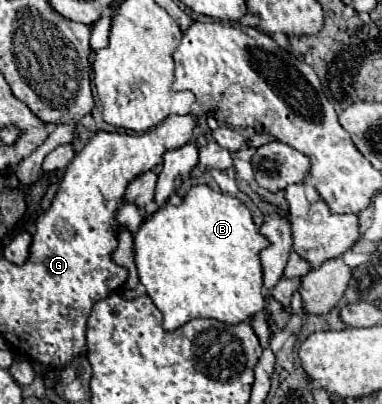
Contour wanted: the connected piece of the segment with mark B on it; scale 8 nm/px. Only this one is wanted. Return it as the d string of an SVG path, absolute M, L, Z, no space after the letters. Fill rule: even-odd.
M200 184L200 186L192 186L178 206L164 204L160 210L156 210L152 216L148 216L140 224L140 228L134 232L134 262L136 262L136 268L138 268L140 282L146 288L146 294L152 298L154 306L164 316L164 330L176 330L176 328L184 326L186 322L190 322L194 318L216 318L216 320L226 322L226 324L236 324L236 322L250 320L254 314L262 312L266 308L266 298L262 294L262 264L260 264L260 258L258 258L258 252L266 246L268 246L268 240L256 230L256 226L252 222L252 214L244 206L242 200L238 200L234 196L228 196L228 194L222 194L222 192L216 192L216 190Z

